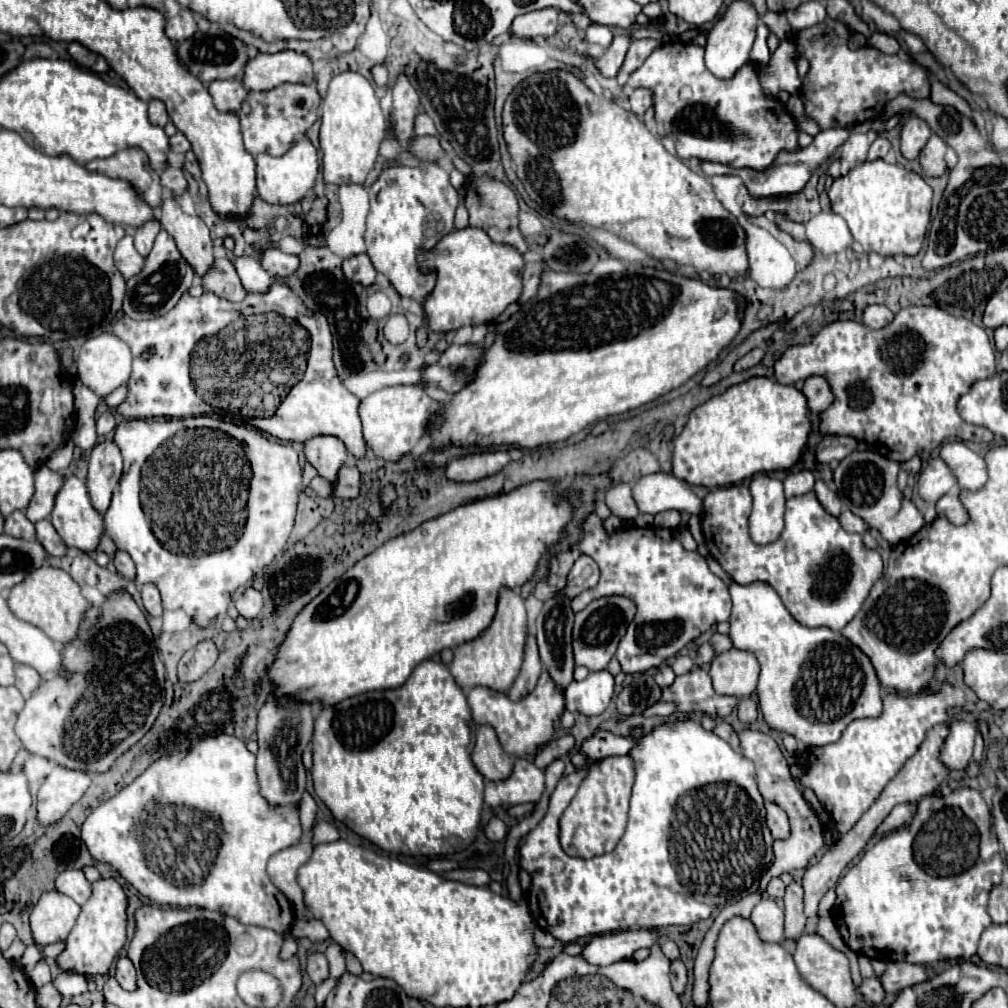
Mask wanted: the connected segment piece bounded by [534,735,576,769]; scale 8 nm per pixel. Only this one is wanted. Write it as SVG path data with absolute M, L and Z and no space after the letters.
M566 735L566 737L556 737L552 739L548 745L544 745L538 753L536 753L536 759L534 759L534 765L540 767L540 769L546 769L546 765L566 753L572 751L572 747L576 745L574 737L572 735Z

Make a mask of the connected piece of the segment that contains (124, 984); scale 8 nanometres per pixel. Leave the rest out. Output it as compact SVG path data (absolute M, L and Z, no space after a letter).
M120 957L116 963L116 981L126 991L136 991L136 969L128 957Z

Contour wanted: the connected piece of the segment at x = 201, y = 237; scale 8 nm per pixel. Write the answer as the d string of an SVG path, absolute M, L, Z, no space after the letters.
M166 199L160 209L160 223L174 237L178 251L192 265L198 277L204 277L214 265L214 243L200 217L186 215L174 199Z

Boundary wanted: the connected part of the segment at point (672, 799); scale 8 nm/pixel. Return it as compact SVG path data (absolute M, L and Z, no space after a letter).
M680 719L680 721L672 721L672 723L664 723L658 725L656 729L652 729L650 733L646 733L644 737L638 739L638 745L630 751L634 765L636 765L636 781L634 781L634 789L632 789L632 799L630 799L630 815L628 815L628 827L626 833L622 835L622 839L618 841L616 849L612 853L600 855L600 857L592 857L592 859L580 859L580 857L570 857L564 853L564 849L560 847L560 817L564 813L564 809L568 807L568 803L572 801L572 797L576 795L580 781L584 779L584 771L574 771L566 777L562 777L554 789L554 793L550 795L550 803L548 803L548 811L542 817L542 821L522 839L520 845L520 867L526 869L532 877L532 887L526 893L528 905L530 905L530 913L534 923L548 931L552 937L564 941L564 943L574 943L576 939L588 937L588 935L604 935L604 933L616 933L616 931L626 931L626 929L638 928L663 928L673 925L692 925L698 923L702 919L708 919L712 915L712 911L716 907L724 907L728 899L732 899L734 895L742 895L746 893L754 881L758 881L762 877L762 873L772 865L774 853L772 853L772 835L766 827L766 811L764 811L764 799L758 791L756 779L754 779L754 763L750 759L746 759L740 751L734 751L724 739L720 739L718 735L714 735L712 731L704 731L700 727L700 723L692 721L692 719Z

